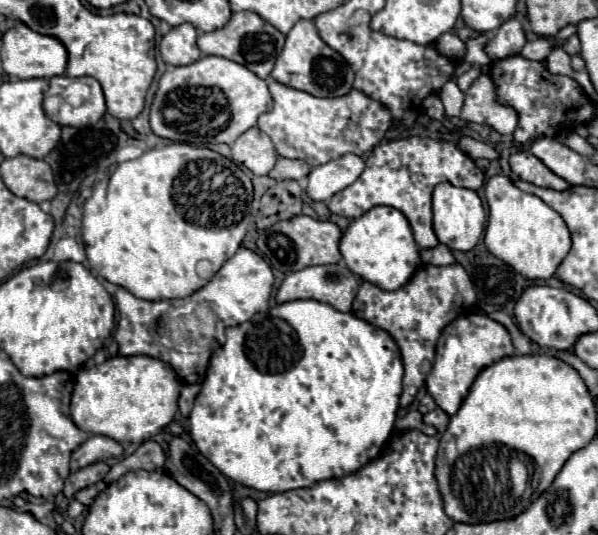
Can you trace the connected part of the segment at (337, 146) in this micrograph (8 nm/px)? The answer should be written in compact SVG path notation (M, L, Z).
M273 77L267 79L267 85L273 95L273 109L259 117L259 129L271 137L281 157L303 159L311 167L317 167L347 153L365 155L385 137L385 131L391 127L391 113L357 89L351 89L343 97L329 99L291 89L277 83Z

